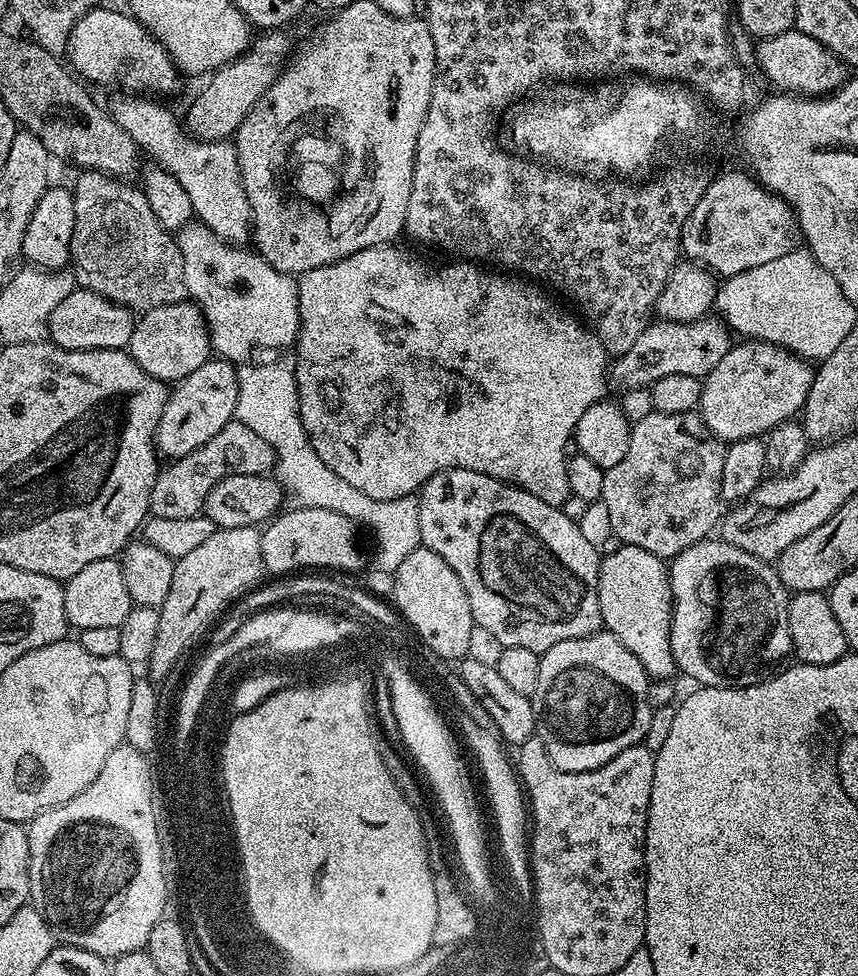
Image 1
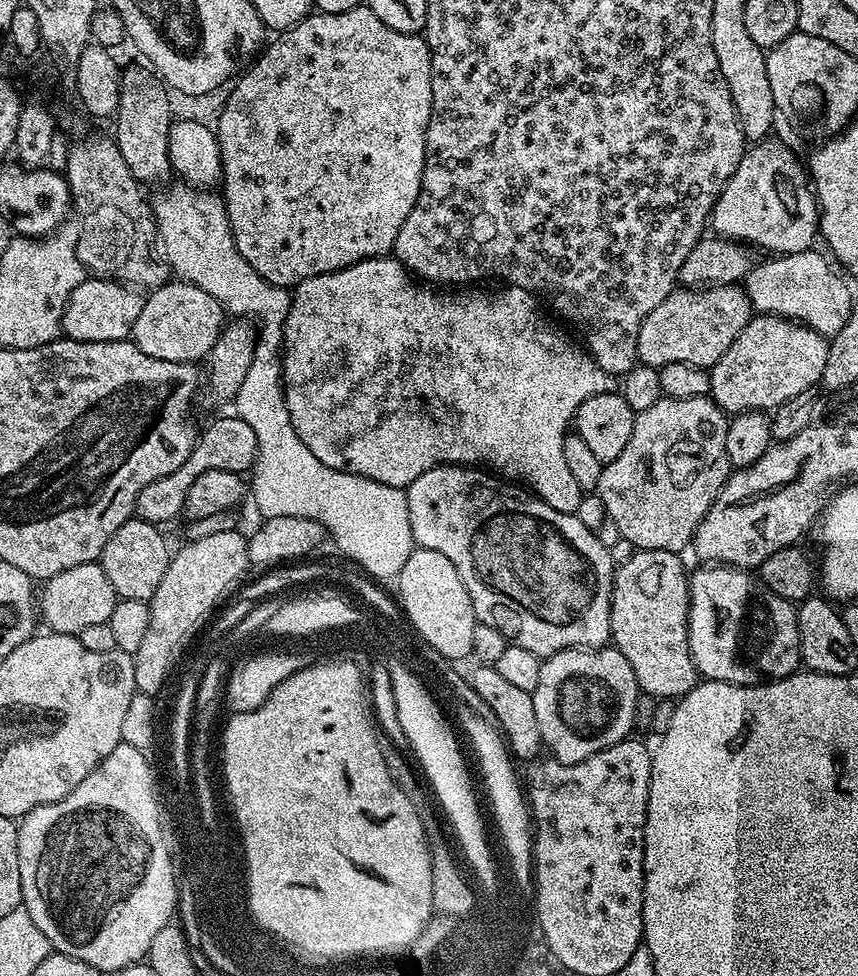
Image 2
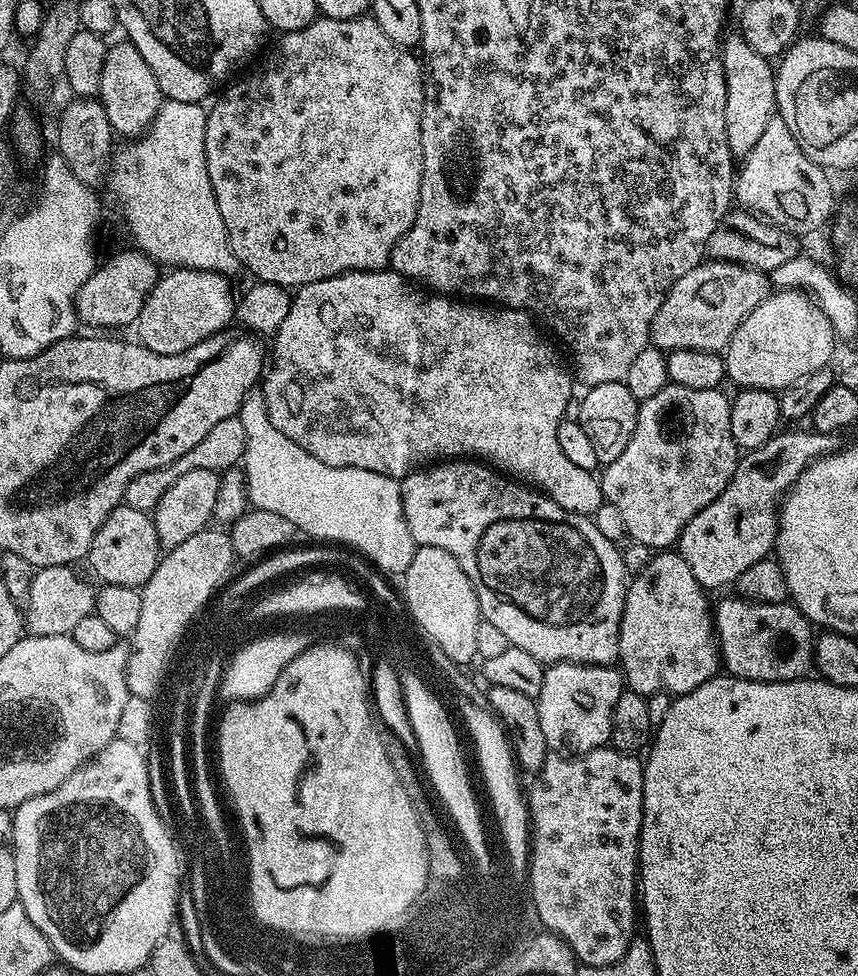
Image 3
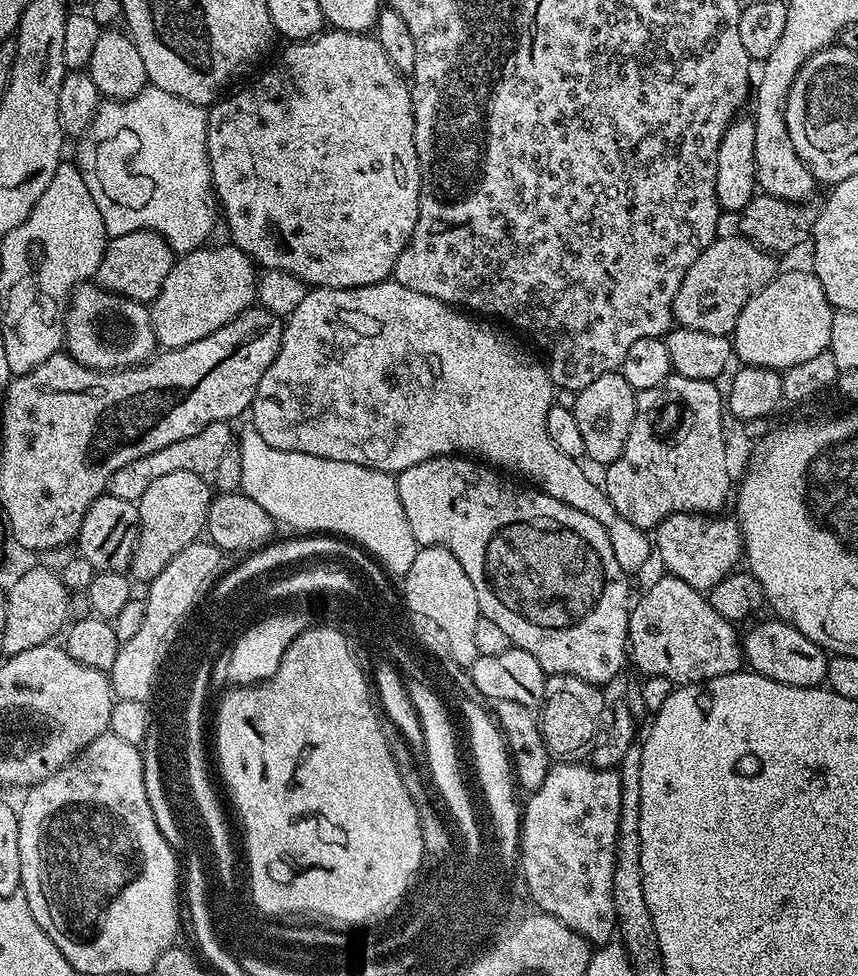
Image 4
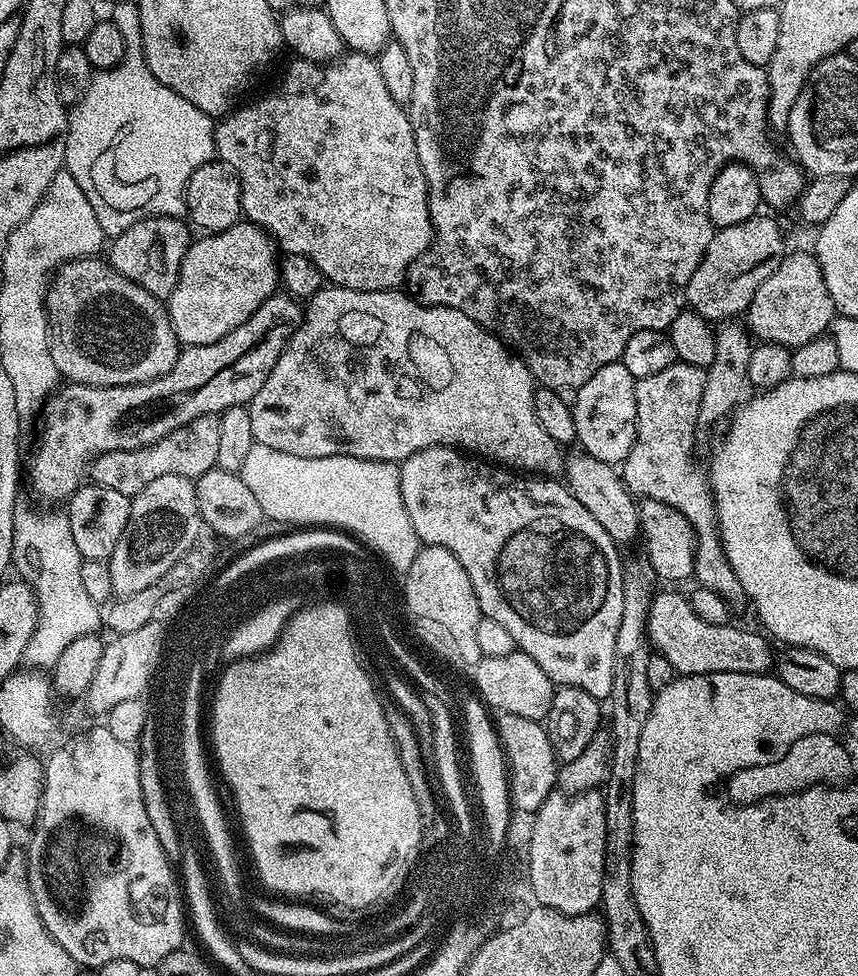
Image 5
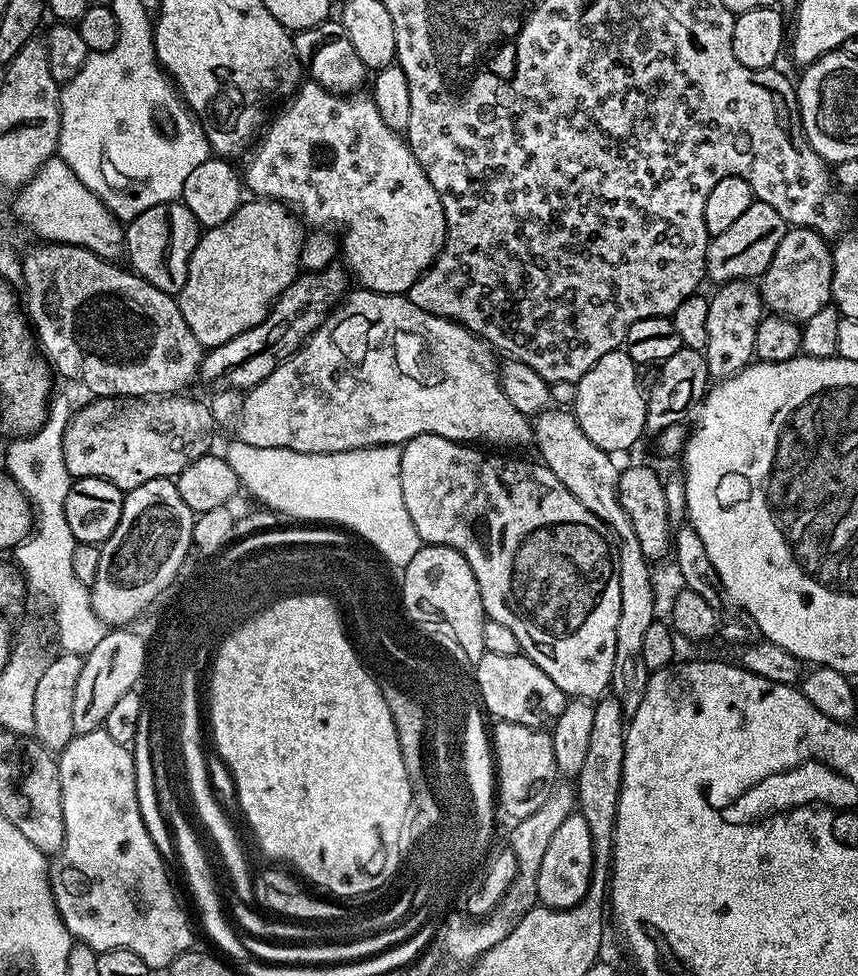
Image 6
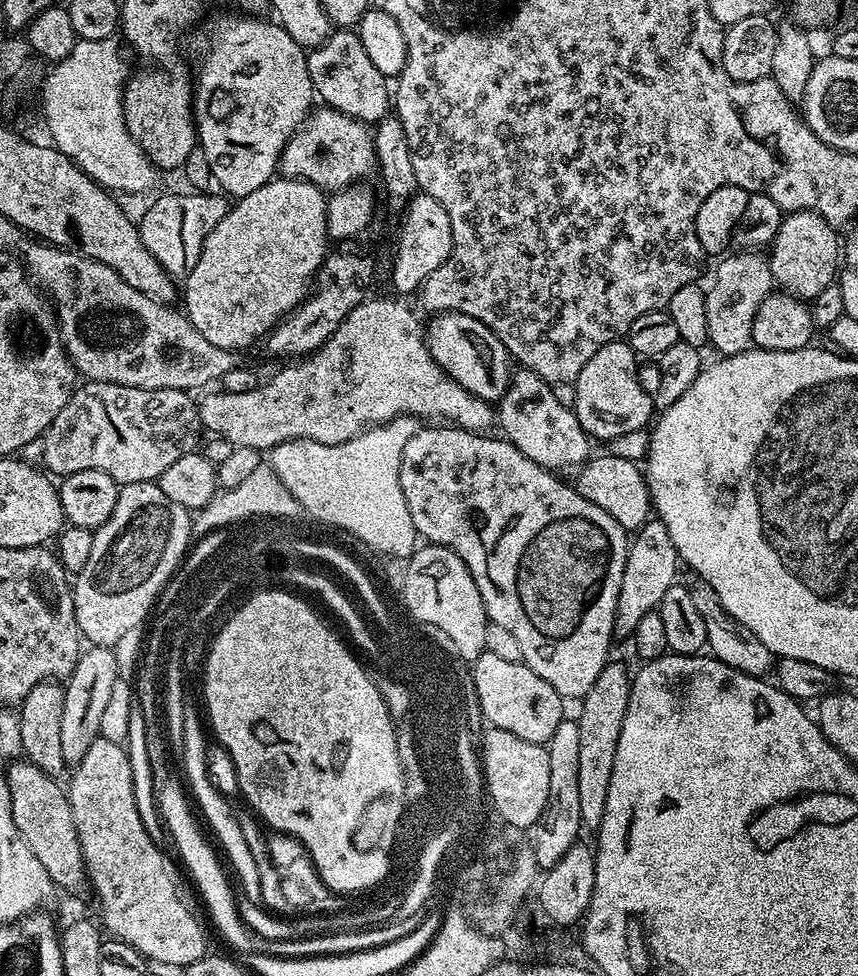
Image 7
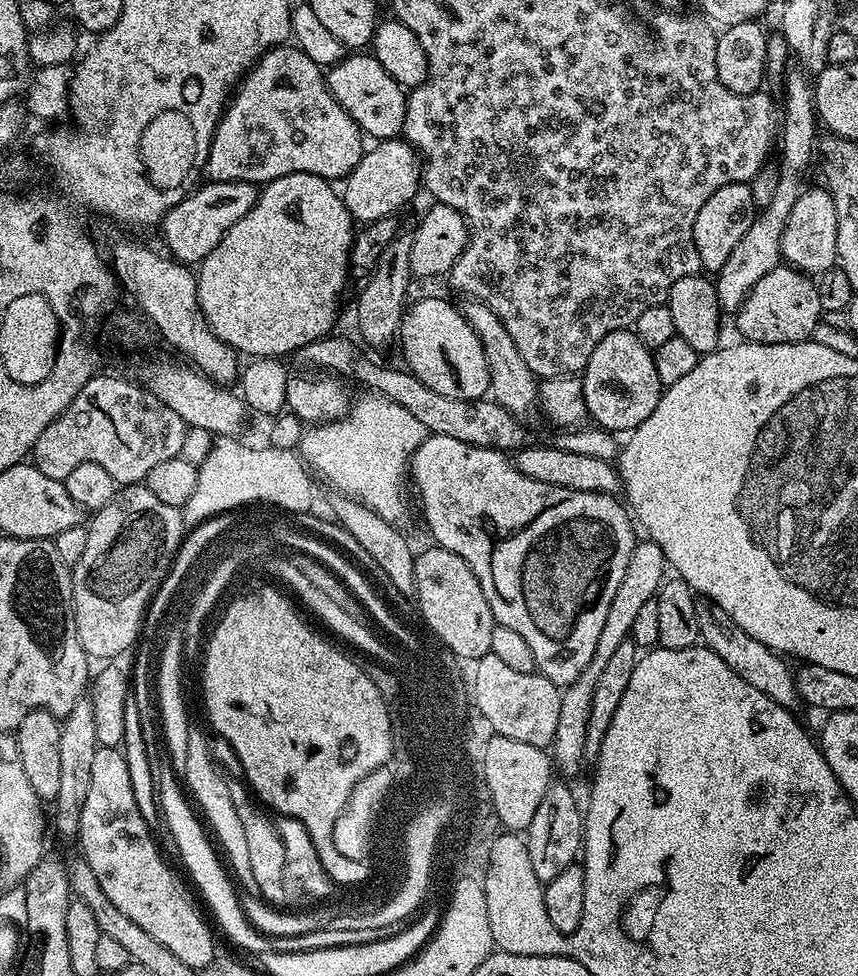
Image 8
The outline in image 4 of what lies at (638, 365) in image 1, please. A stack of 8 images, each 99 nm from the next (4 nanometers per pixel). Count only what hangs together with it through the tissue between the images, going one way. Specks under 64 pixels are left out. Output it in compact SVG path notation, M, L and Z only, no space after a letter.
M743 234L735 235L721 235L713 240L706 250L702 250L702 254L698 254L694 266L686 270L682 286L678 286L678 294L674 294L672 303L672 319L679 327L731 337L736 331L742 306L746 306L746 302L750 302L750 298L758 294L762 286L777 276L777 257L773 253L759 248Z

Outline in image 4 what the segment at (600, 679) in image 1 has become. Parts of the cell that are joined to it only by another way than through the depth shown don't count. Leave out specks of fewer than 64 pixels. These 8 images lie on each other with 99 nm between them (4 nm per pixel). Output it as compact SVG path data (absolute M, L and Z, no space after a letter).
M549 675L544 681L545 701L538 712L540 732L544 736L544 745L549 753L556 758L568 758L571 752L579 748L587 749L597 739L597 720L606 703L600 697L597 685L587 684L575 676Z

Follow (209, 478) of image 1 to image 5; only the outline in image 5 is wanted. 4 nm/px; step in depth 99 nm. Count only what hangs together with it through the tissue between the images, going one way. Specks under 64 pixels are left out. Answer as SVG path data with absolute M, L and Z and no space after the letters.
M219 415L194 418L194 422L183 424L178 430L166 434L166 438L145 448L107 452L91 465L91 483L118 490L118 494L131 498L137 496L146 486L150 486L154 478L166 478L166 474L178 474L189 478L206 474L211 468L216 467L219 421Z

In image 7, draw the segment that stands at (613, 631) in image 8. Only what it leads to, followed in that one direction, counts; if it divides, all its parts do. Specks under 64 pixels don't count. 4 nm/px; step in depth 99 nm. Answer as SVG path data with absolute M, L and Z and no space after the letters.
M658 518L649 519L631 537L628 546L614 618L614 633L617 637L631 638L636 633L638 622L642 622L646 614L659 609L662 594L666 594L666 590L670 590L670 586L677 583L676 564L678 565L678 557L674 542L670 540L670 530Z

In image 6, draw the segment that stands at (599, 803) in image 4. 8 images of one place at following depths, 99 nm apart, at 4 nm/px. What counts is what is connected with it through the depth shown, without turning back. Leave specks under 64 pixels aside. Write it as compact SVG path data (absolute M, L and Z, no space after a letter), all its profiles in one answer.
M581 814L566 818L550 839L546 854L542 857L541 869L534 879L537 884L539 903L546 908L572 908L586 898L590 889L595 854L591 846L590 826Z

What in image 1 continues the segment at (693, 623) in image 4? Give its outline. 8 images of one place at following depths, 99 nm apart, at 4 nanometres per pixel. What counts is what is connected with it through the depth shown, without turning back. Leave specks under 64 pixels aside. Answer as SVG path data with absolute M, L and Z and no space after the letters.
M620 544L617 552L612 552L609 556L605 555L600 561L600 577L598 578L598 606L600 607L600 622L607 631L614 634L614 638L618 638L618 642L622 642L622 646L626 646L626 650L630 650L630 654L634 654L634 658L638 658L638 662L642 662L642 666L646 670L646 674L653 681L668 680L672 675L671 672L677 671L674 662L674 654L670 650L670 622L672 621L672 587L670 586L670 578L668 577L669 565L663 559L654 554L650 554L646 550L642 550L638 546L630 546L629 544Z

